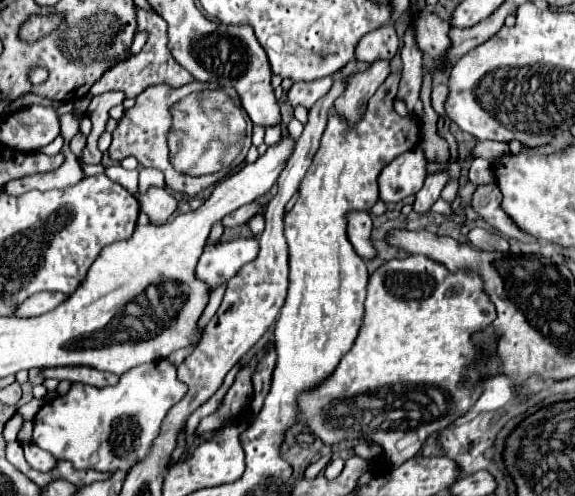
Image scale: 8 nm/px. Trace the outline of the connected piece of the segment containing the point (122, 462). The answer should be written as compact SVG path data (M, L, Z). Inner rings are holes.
M155 361L139 365L137 369L131 369L129 373L121 375L119 385L113 387L93 387L83 383L73 383L67 395L61 395L41 407L41 411L35 417L35 429L33 429L33 443L45 451L51 451L57 459L73 463L75 469L99 469L99 471L127 471L135 465L135 461L141 461L145 453L149 453L149 445L161 431L161 423L167 415L167 411L181 401L185 395L185 385L177 381L177 369L167 361ZM123 419L129 419L135 425L135 439L133 445L127 449L125 445L117 445L111 441L111 433L115 431L115 425L119 425Z

